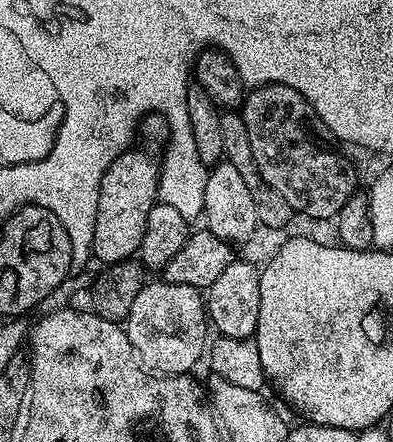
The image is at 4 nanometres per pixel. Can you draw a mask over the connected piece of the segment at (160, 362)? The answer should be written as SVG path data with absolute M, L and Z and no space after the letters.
M156 279L152 285L151 282L144 283L141 291L137 291L137 299L133 299L133 307L129 307L125 328L127 338L143 365L149 363L159 369L168 369L171 375L190 374L191 368L199 360L204 360L209 345L209 320L204 294L188 285L162 279Z

